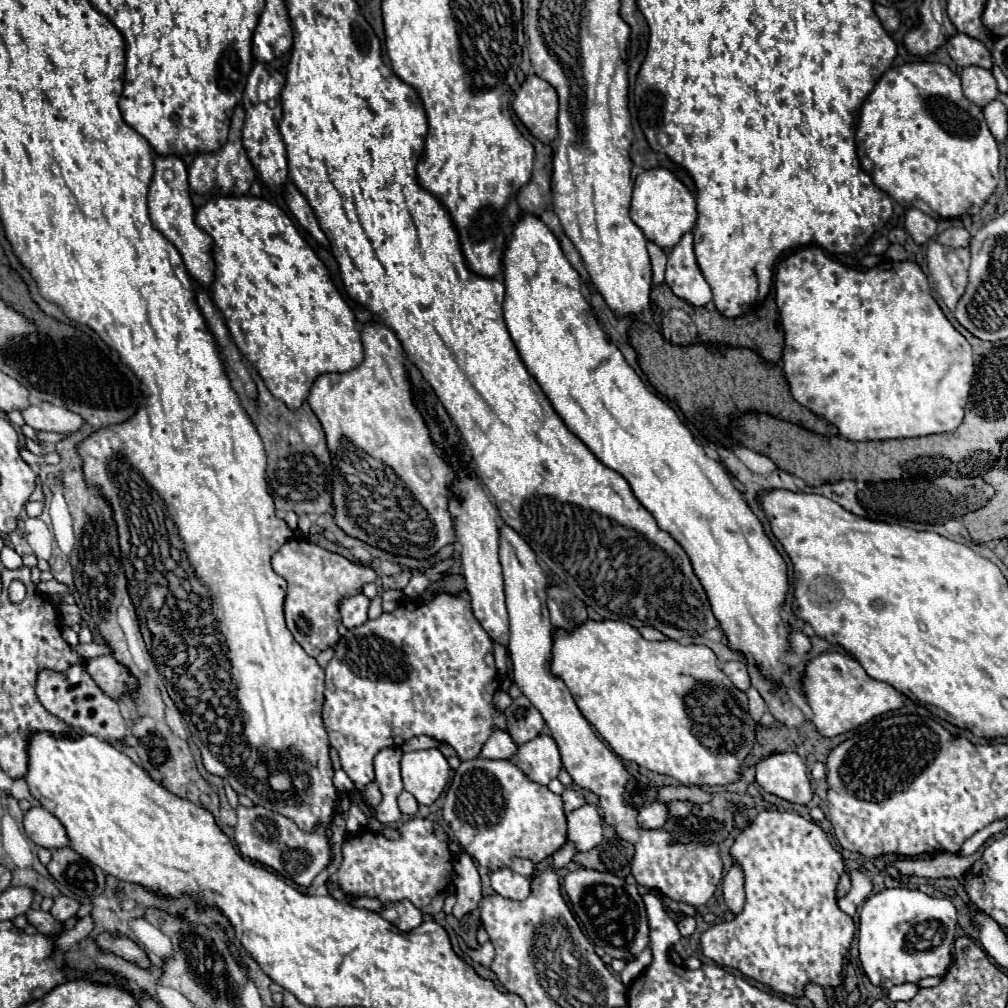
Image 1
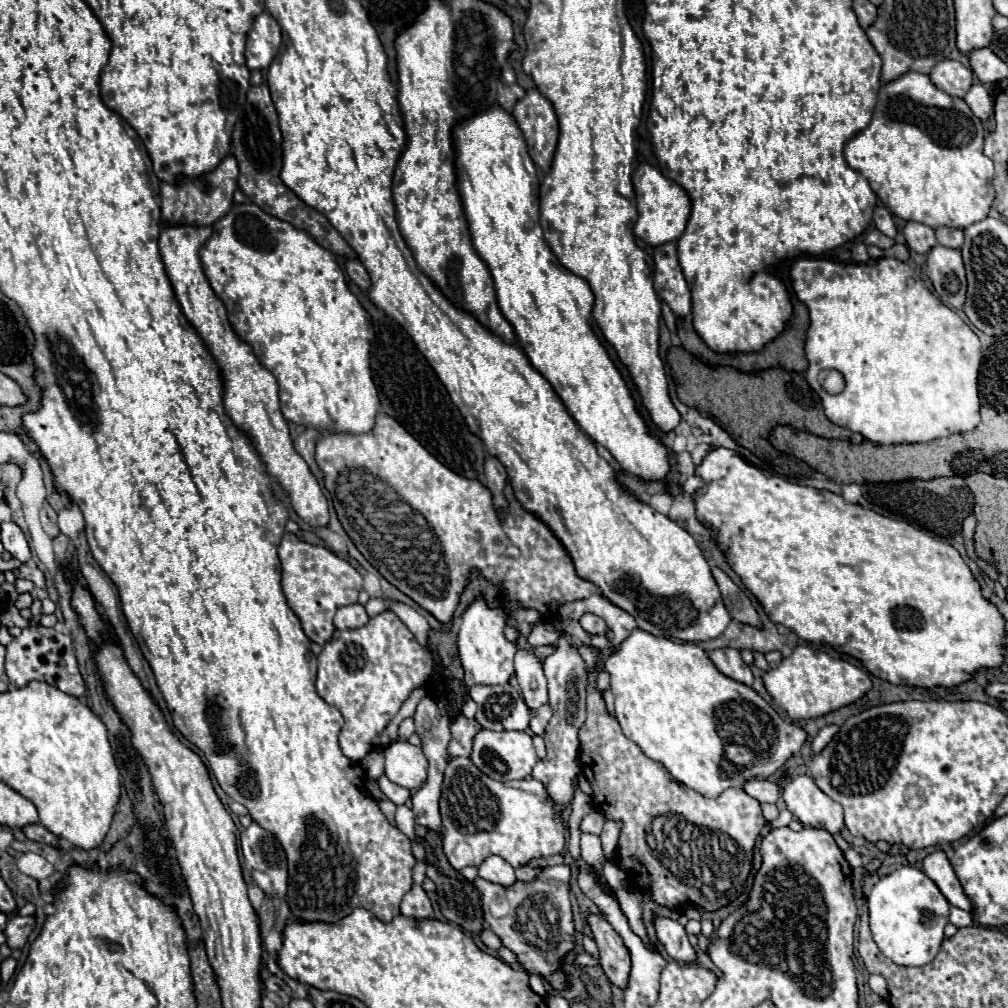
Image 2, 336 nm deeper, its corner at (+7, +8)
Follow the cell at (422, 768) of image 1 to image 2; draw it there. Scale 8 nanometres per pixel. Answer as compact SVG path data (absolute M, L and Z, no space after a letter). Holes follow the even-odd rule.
M396 741L384 749L386 755L386 777L410 791L418 789L426 781L428 759L420 747L408 741Z

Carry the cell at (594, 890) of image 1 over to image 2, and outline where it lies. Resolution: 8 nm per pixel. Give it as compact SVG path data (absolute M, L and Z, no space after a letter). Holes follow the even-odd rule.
M588 913L586 917L588 927L592 931L592 937L600 951L600 965L606 973L606 977L618 985L620 989L626 989L628 975L630 975L630 953L624 945L622 937L604 921L602 913Z

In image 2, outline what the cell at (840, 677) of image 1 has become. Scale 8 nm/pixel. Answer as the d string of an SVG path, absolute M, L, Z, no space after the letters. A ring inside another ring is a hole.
M798 645L790 657L786 657L780 667L764 673L764 685L778 707L782 707L790 719L816 719L830 711L842 709L872 689L872 681L860 667L834 659L824 651L810 645Z

